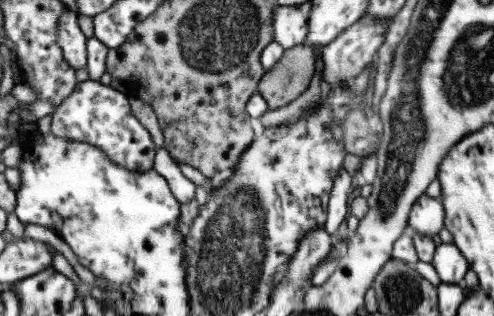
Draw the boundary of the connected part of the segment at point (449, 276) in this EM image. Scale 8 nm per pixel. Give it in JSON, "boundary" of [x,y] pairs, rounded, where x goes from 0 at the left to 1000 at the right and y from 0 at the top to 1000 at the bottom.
{"boundary":[[[883,769],[872,820],[891,892],[935,899],[939,864],[949,848],[949,832],[915,769]]]}

